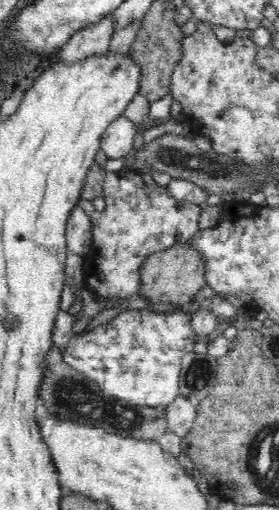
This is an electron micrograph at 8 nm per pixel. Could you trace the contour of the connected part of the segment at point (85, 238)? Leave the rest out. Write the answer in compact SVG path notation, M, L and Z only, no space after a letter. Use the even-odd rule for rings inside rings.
M77 204L71 210L66 225L66 244L71 251L87 256L92 249L92 232L91 218L87 216L87 212Z

